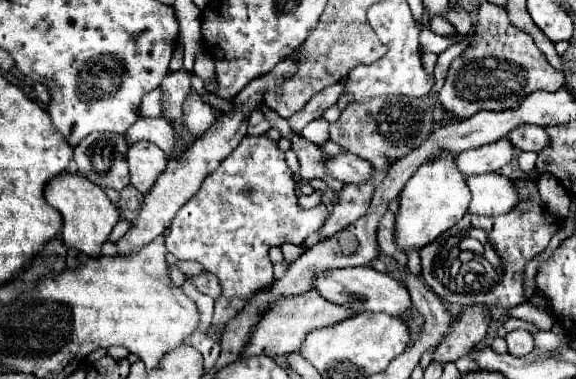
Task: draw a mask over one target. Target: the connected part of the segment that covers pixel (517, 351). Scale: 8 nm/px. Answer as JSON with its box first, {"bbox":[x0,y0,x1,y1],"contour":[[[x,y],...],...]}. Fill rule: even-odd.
{"bbox":[505,330,535,356],"contour":[[[513,330],[507,334],[505,340],[511,356],[529,356],[535,350],[533,336],[527,330]]]}

